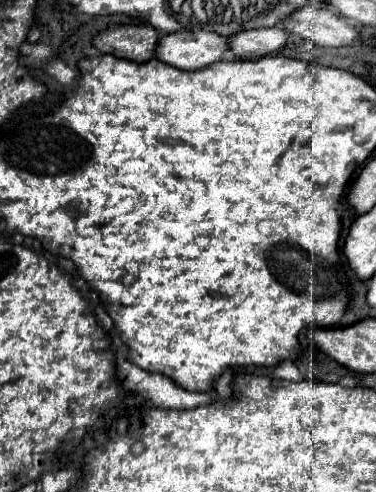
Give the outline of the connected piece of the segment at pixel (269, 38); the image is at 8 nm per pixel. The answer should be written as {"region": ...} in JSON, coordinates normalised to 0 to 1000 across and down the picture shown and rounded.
{"region":[[[694,57],[694,61],[652,61],[609,73],[609,93],[620,110],[641,122],[684,122],[694,114],[737,110],[763,93],[763,65],[753,57]]]}

